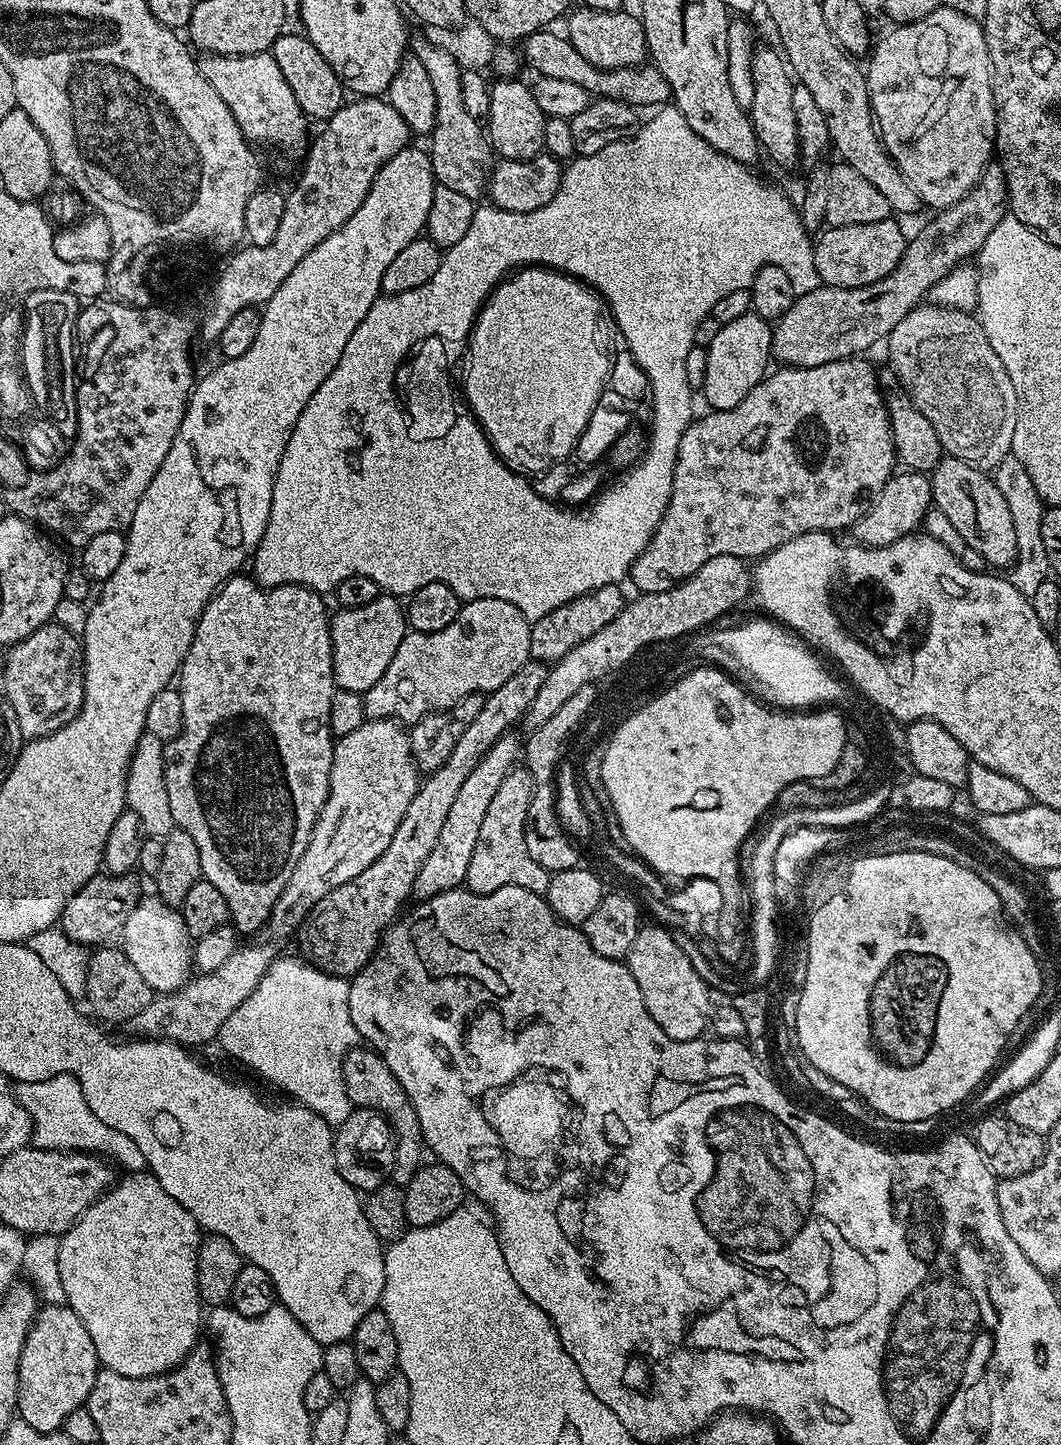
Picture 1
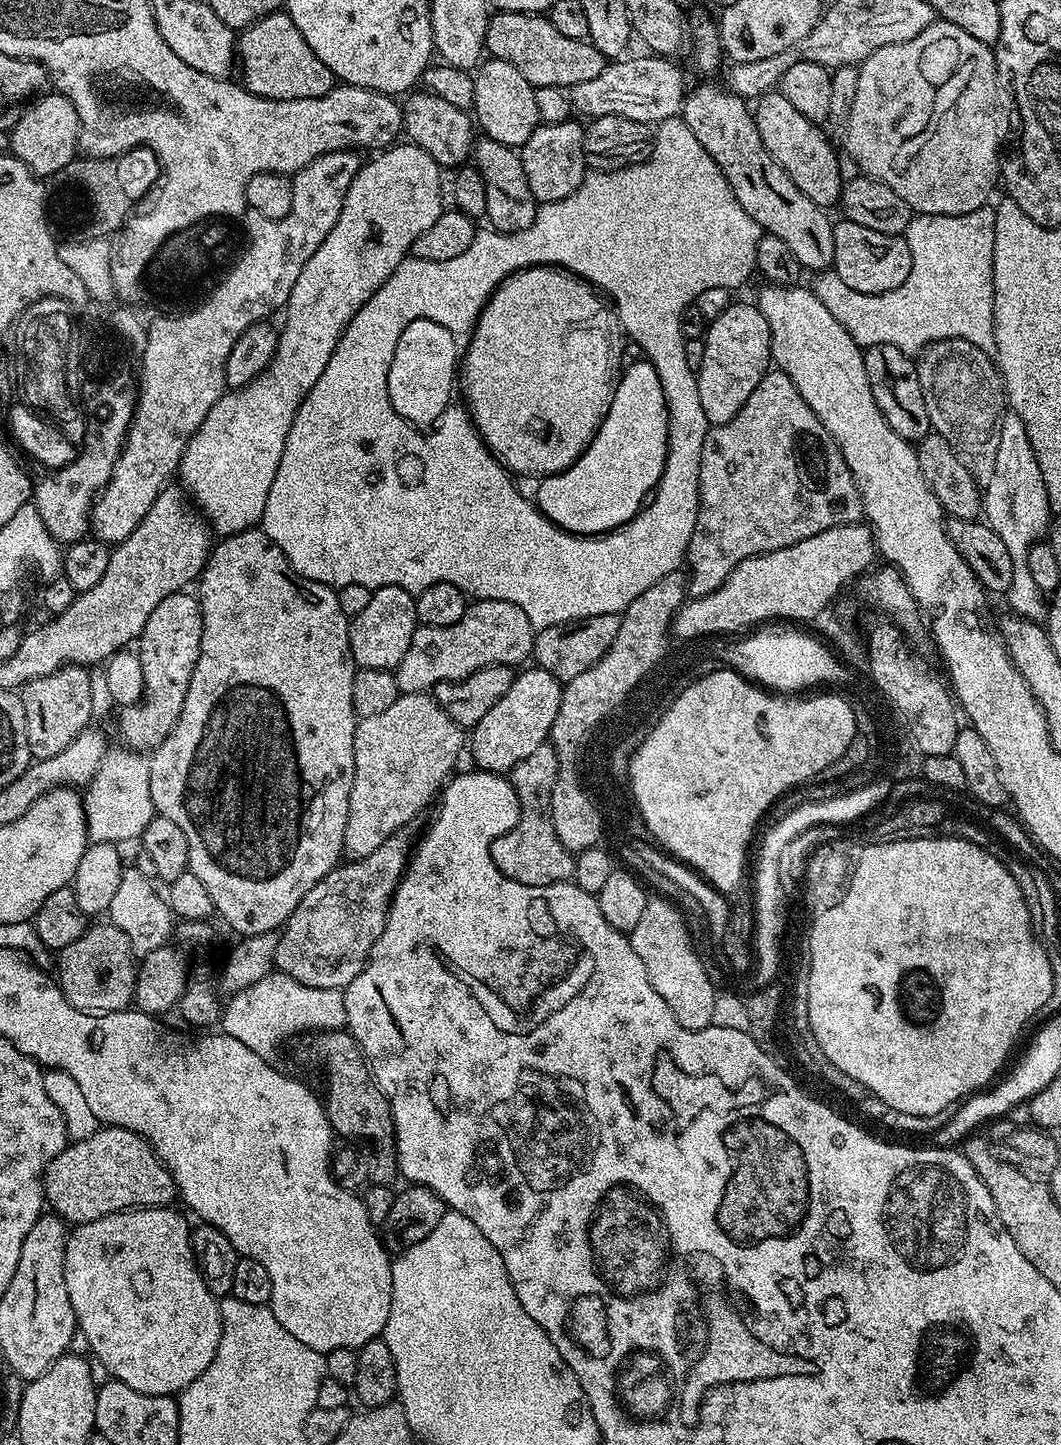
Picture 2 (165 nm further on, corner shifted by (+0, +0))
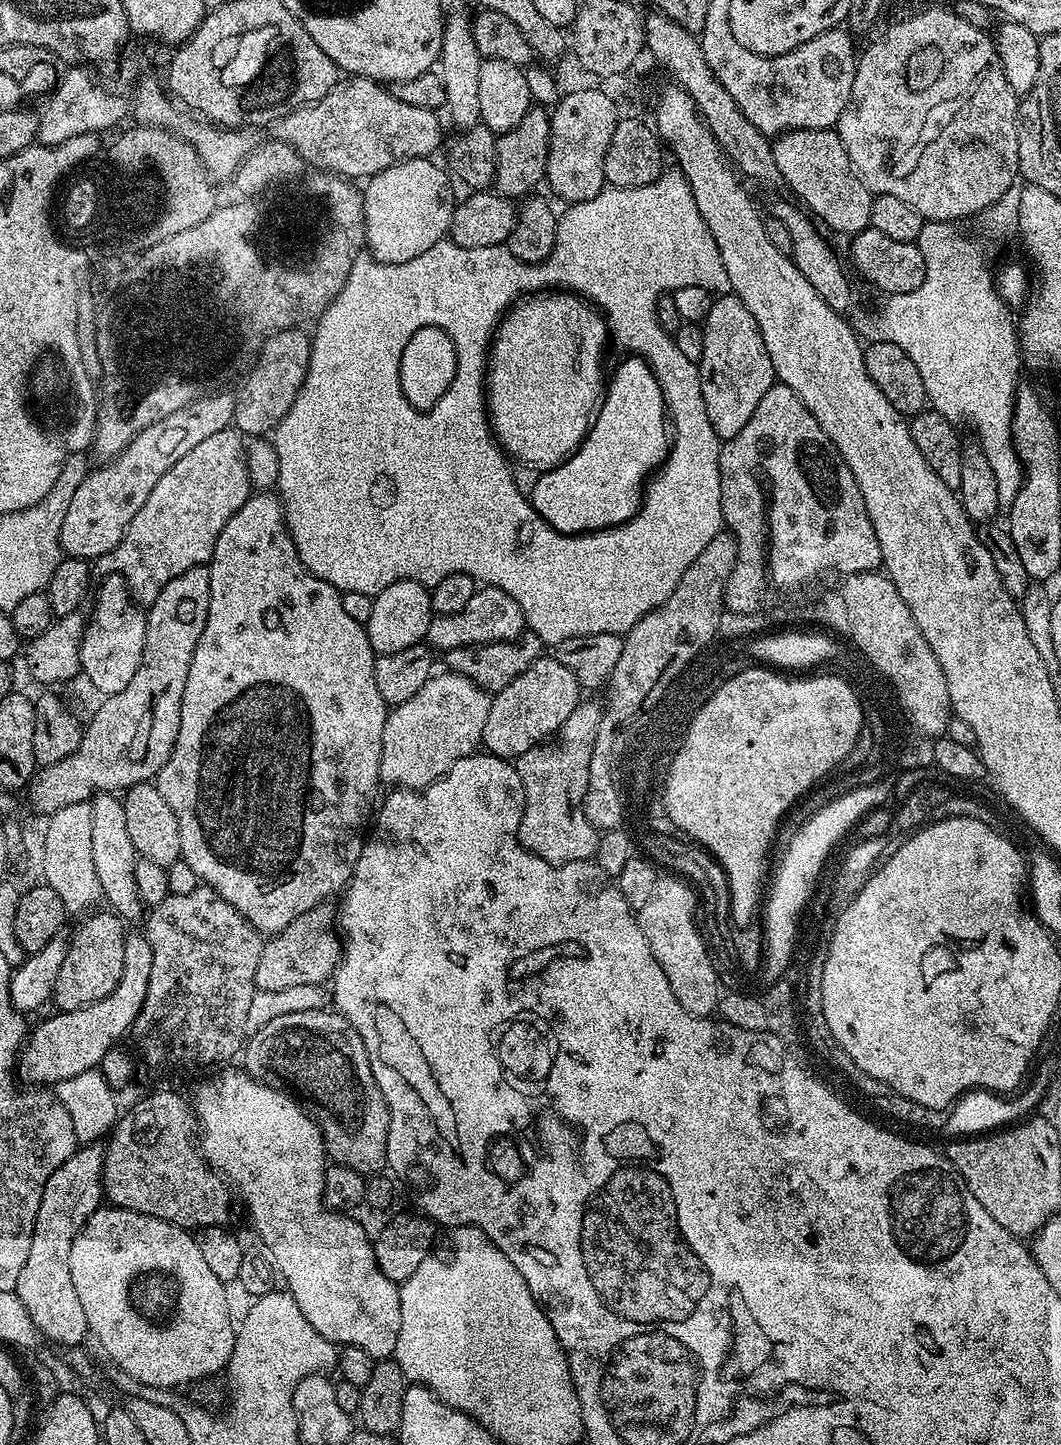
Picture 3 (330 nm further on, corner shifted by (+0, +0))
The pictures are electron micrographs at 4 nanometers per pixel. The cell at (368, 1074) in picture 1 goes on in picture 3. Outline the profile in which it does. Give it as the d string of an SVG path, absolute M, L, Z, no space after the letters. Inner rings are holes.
M327 1007L315 1008L314 1010L298 1010L294 1014L278 1014L278 1018L270 1018L270 1022L266 1022L261 1028L255 1029L247 1037L246 1043L242 1049L243 1071L254 1079L268 1084L271 1088L278 1088L282 1092L288 1093L289 1096L295 1098L302 1105L305 1112L316 1121L316 1125L320 1127L320 1133L324 1139L324 1151L327 1159L333 1164L341 1164L342 1166L350 1166L354 1170L358 1170L365 1178L371 1177L373 1174L380 1174L385 1171L388 1163L388 1131L390 1130L390 1110L386 1098L382 1094L382 1090L378 1090L378 1082L374 1082L374 1074L370 1070L370 1058L366 1054L366 1046L362 1042L362 1038L358 1034L358 1030L354 1030L354 1026L339 1010L331 1010L328 1012Z

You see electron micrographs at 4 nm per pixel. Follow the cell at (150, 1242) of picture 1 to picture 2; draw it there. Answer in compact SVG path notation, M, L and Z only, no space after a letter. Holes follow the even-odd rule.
M165 1206L162 1208L129 1208L127 1212L115 1212L106 1218L98 1218L94 1222L86 1222L85 1224L75 1225L68 1233L68 1245L66 1246L66 1262L64 1263L64 1273L66 1274L66 1290L70 1294L70 1306L74 1306L74 1314L76 1315L76 1327L79 1335L84 1336L84 1340L88 1343L88 1348L93 1352L94 1360L101 1363L105 1367L107 1375L113 1380L121 1380L126 1386L130 1386L130 1390L138 1390L138 1394L154 1394L155 1396L171 1396L184 1391L186 1386L190 1386L190 1382L194 1382L194 1378L198 1378L198 1374L202 1374L202 1370L206 1370L206 1366L210 1366L210 1362L214 1362L214 1354L218 1350L218 1342L222 1338L222 1318L220 1317L220 1300L212 1295L210 1290L206 1290L206 1282L202 1282L202 1274L196 1265L196 1259L192 1253L192 1238L190 1235L190 1224L187 1224L178 1213L175 1207Z

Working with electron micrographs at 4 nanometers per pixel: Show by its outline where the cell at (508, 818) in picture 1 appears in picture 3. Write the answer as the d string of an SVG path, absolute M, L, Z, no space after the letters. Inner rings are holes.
M588 698L581 699L580 705L566 718L561 726L557 744L544 742L526 750L526 754L516 757L516 773L524 787L524 812L520 816L520 844L530 854L542 858L551 864L569 864L592 860L598 850L601 831L595 828L584 813L584 795L588 789L588 763L592 761L592 752L596 750L596 736L600 733L602 708Z

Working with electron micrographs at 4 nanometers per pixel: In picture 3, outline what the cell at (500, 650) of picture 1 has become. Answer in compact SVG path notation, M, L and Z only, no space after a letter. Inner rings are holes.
M480 586L477 587L474 598L470 598L466 610L445 616L433 615L426 640L433 649L445 653L462 646L519 640L525 631L526 625L522 610L518 602L510 598L510 594L506 594L506 590L501 588Z

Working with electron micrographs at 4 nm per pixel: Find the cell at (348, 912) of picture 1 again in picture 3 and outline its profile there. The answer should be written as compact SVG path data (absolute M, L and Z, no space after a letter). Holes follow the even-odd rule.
M325 902L314 906L314 910L306 910L306 914L294 918L290 926L264 940L258 970L254 970L254 982L259 991L286 990L286 986L307 984L323 985L333 979L336 967L340 965L342 936L338 931L338 912L332 906Z

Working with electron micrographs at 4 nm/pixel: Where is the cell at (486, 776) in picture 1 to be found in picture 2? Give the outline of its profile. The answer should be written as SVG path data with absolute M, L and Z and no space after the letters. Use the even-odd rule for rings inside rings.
M535 666L528 667L517 675L510 690L506 690L505 696L482 717L482 722L470 730L470 752L472 748L472 760L476 763L473 765L481 772L511 773L522 758L538 750L538 746L551 737L564 690L554 674Z

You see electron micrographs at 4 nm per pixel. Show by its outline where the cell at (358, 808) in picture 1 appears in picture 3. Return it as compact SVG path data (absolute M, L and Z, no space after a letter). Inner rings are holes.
M447 670L437 671L428 679L426 686L414 694L414 698L406 698L406 702L395 705L386 718L386 726L382 730L382 762L380 763L380 779L385 785L397 789L411 788L423 790L428 788L462 758L473 755L481 747L486 730L486 718L490 715L492 696L483 692L470 678L462 678L462 674Z

